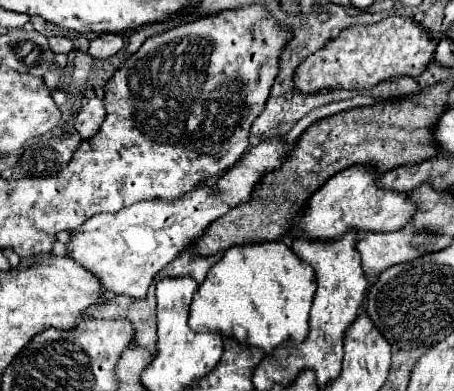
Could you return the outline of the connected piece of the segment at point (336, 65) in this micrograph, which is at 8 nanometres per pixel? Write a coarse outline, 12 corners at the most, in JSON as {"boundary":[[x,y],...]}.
{"boundary":[[407,17],[353,25],[295,69],[303,95],[417,77],[437,39]]}

